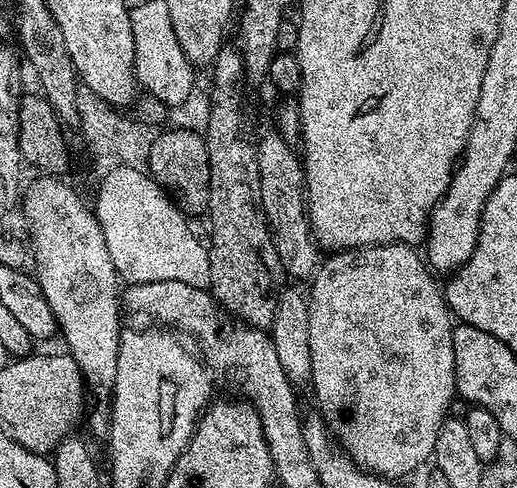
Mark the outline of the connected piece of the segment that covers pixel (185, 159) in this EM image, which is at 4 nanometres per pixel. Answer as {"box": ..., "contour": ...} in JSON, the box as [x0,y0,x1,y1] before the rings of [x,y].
{"box":[147,129,210,215],"contour":[[[163,129],[159,138],[152,144],[150,155],[147,158],[147,167],[150,177],[159,186],[169,191],[173,201],[187,215],[206,214],[210,191],[210,165],[208,164],[206,139],[199,131],[197,134],[194,130]]]}

